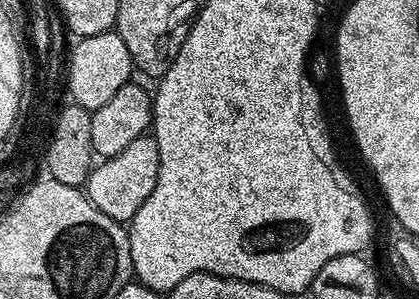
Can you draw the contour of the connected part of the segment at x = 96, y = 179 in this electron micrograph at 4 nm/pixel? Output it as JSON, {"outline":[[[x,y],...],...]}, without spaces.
{"outline":[[[154,134],[142,135],[137,137],[137,141],[125,145],[121,153],[108,155],[92,166],[85,184],[86,197],[113,222],[130,224],[137,209],[141,209],[141,205],[145,205],[145,200],[149,198],[149,193],[153,193],[153,185],[157,185],[157,169],[161,169],[161,153],[157,153]]]}

